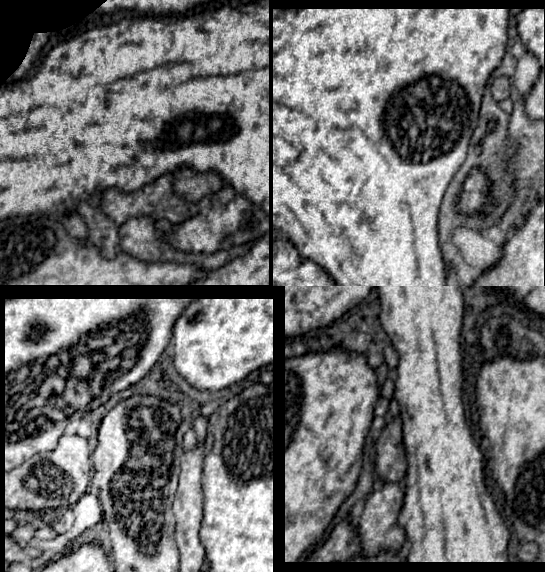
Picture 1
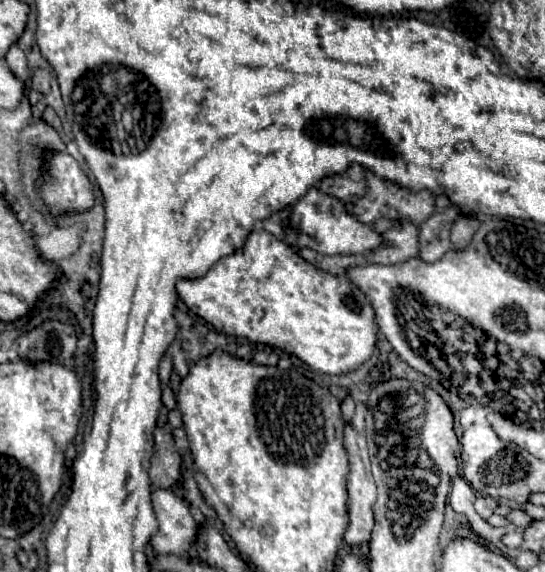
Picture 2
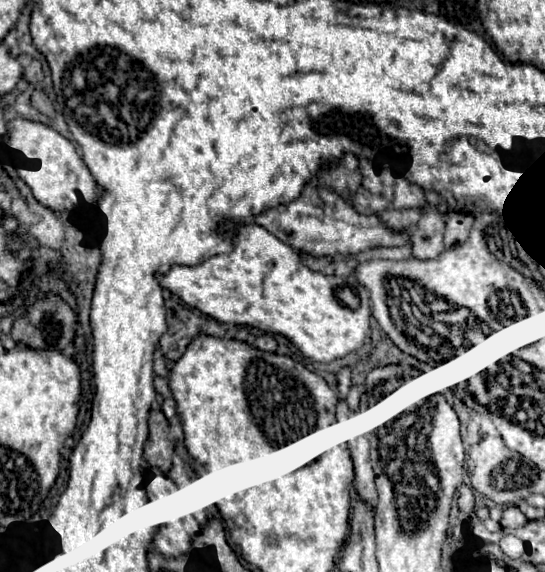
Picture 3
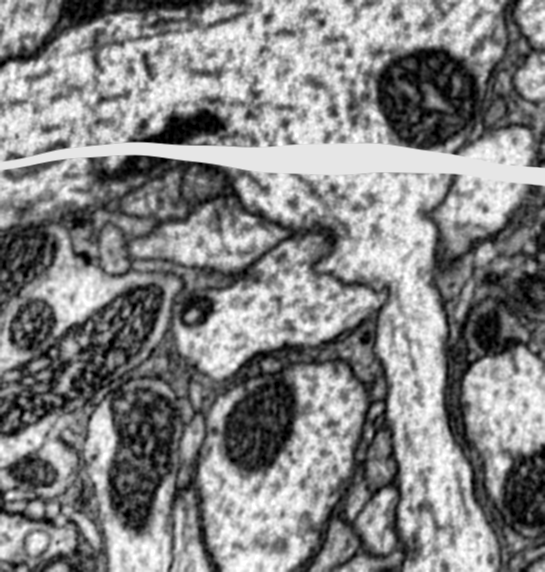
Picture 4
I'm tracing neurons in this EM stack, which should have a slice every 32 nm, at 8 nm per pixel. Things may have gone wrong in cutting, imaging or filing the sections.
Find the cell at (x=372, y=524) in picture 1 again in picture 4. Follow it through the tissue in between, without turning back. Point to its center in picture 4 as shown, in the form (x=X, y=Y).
(x=376, y=525)

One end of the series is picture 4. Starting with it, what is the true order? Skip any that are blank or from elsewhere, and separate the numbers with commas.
4, 3, 2, 1

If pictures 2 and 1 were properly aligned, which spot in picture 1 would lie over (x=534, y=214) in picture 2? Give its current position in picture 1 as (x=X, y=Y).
(x=6, y=213)

